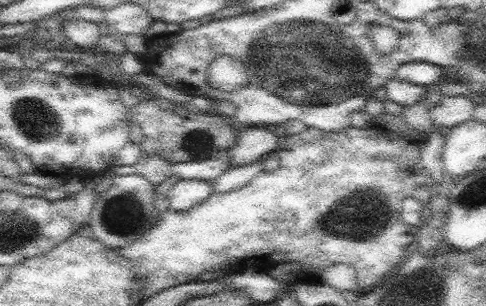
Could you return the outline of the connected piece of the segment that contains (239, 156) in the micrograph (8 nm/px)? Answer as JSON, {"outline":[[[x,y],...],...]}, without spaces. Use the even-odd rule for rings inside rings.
{"outline":[[[276,126],[248,127],[248,130],[238,134],[238,140],[230,148],[231,164],[229,165],[234,168],[263,159],[269,152],[276,150],[279,131]]]}

